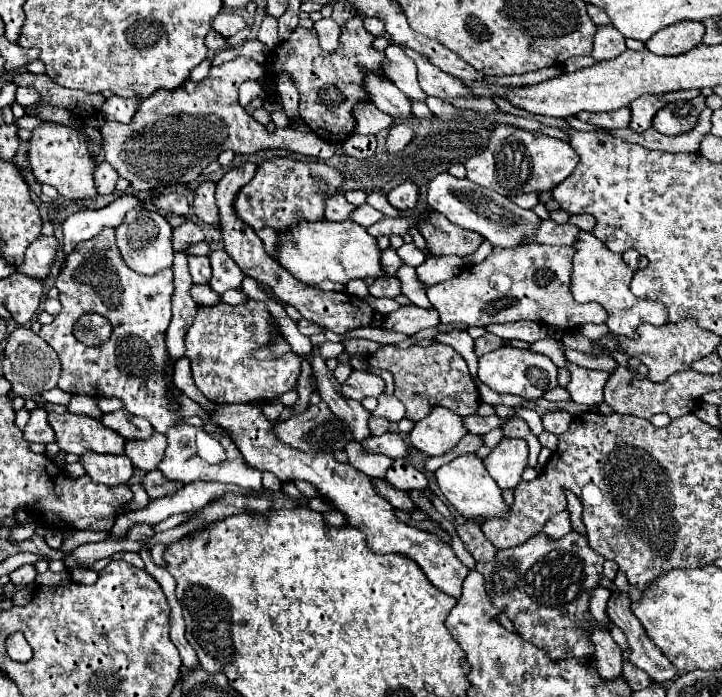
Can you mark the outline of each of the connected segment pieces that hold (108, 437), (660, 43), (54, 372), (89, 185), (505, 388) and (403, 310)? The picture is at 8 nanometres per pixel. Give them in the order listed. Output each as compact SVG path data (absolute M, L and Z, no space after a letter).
M49 413L49 423L55 431L57 445L65 453L125 453L125 439L117 431L111 431L101 421L91 419L87 415Z
M679 21L657 31L651 39L645 41L647 49L655 55L681 55L691 51L703 41L705 27L699 21Z
M17 327L5 345L5 359L3 359L3 377L13 385L13 395L19 397L35 397L39 391L47 391L57 387L59 379L59 357L55 355L55 349L45 343L37 333L33 333L29 327Z
M45 123L37 127L31 137L29 161L37 181L53 185L65 199L95 199L99 195L95 187L97 161L91 155L85 137L71 127L59 123Z
M503 345L503 347L479 357L479 373L477 375L479 375L481 383L485 383L489 389L493 389L497 393L513 393L513 395L521 395L529 401L535 401L547 389L557 387L557 371L559 371L557 365L541 353Z
M403 305L387 315L387 329L405 335L413 335L425 327L437 327L437 325L439 325L439 313L433 307L423 309L417 305Z

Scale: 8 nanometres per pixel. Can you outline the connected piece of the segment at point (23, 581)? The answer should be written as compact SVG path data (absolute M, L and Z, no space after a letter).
M23 565L23 567L15 569L9 577L11 577L13 585L31 585L31 583L35 583L37 571L35 571L35 565Z

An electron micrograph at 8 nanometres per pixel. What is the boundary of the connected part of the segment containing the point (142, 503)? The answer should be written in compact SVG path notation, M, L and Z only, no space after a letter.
M133 484L130 486L130 489L134 494L133 499L131 500L131 503L129 503L129 505L123 509L121 514L127 513L129 510L135 511L143 509L143 507L147 506L150 501L148 494L142 484Z

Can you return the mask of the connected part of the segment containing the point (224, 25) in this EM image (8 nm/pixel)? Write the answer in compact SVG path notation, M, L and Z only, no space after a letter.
M221 13L219 17L215 17L215 23L211 23L211 27L221 33L223 37L231 37L235 33L239 33L241 29L247 27L245 19L237 13Z

